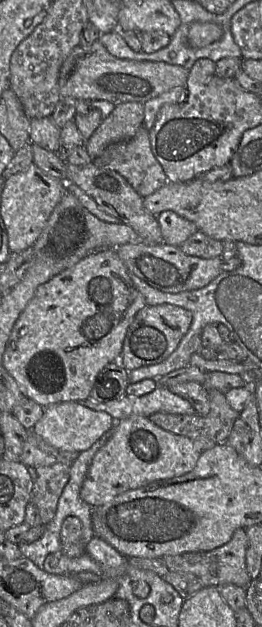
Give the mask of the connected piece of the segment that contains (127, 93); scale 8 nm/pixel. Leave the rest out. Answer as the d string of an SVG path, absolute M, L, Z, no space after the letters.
M98 40L89 48L76 46L69 56L63 62L59 73L59 90L60 96L71 96L76 100L105 100L113 103L115 106L125 102L145 103L164 92L176 87L185 87L189 70L178 65L172 65L165 62L151 61L132 61L119 59L111 55L105 46Z

